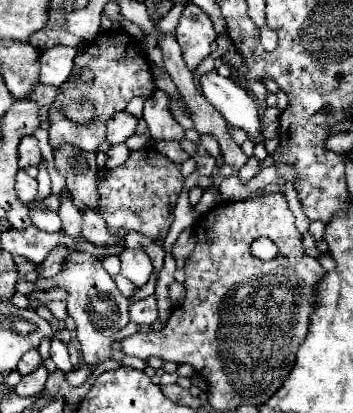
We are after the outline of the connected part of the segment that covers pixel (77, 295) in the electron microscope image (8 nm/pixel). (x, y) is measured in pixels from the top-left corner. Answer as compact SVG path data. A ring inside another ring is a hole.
M70 251L64 267L60 273L56 273L52 279L38 279L34 283L26 280L19 280L16 283L16 291L27 295L36 289L50 289L50 287L60 287L68 293L66 305L68 305L68 315L76 321L76 335L82 343L82 359L86 363L98 363L100 359L110 357L112 349L112 335L116 329L122 329L128 325L128 299L120 293L116 287L114 279L106 273L102 267L102 261L92 257L90 253L80 253L80 251Z

